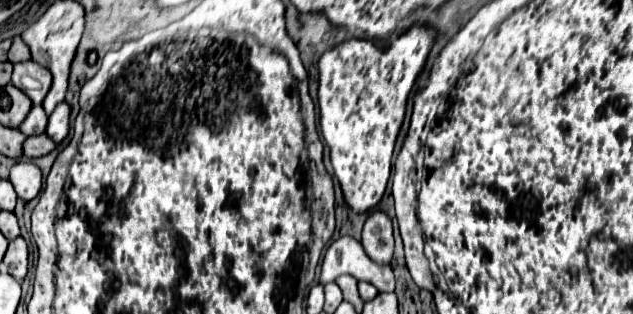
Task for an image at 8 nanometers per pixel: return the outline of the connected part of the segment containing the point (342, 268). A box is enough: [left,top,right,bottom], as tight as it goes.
[321,235,395,291]

